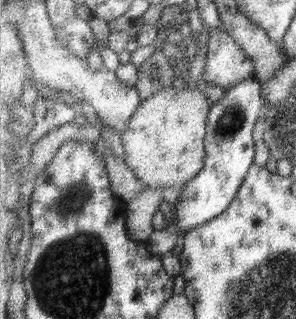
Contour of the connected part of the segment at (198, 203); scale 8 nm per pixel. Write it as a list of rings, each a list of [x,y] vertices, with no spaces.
[[[256,77],[243,80],[226,90],[221,99],[212,105],[208,131],[205,134],[205,166],[196,178],[183,186],[179,201],[173,206],[175,220],[171,225],[168,225],[169,219],[166,220],[165,228],[167,230],[181,231],[181,233],[187,234],[187,231],[195,230],[203,224],[221,217],[229,209],[233,200],[236,200],[241,186],[249,175],[249,170],[256,161],[256,142],[253,142],[253,130],[255,130],[257,121],[262,119],[265,108],[265,99],[261,94],[261,88],[261,81]]]

